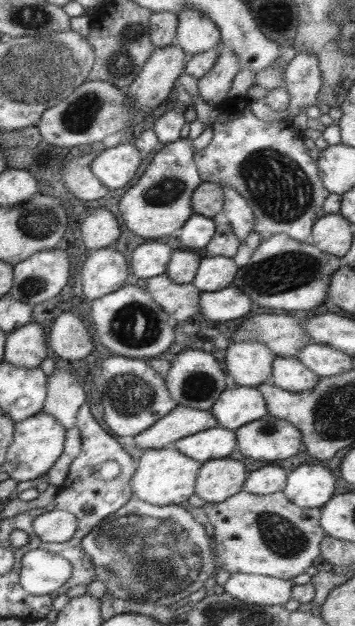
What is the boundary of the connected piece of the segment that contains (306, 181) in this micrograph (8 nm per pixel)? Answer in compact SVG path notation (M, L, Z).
M228 97L216 106L219 115L211 124L213 139L207 147L195 152L201 180L230 187L240 193L253 210L255 232L262 239L285 233L293 240L307 243L316 220L325 216L323 205L331 193L324 187L317 160L310 156L303 132L294 130L291 118L275 115L266 121L258 119L250 110L250 102L247 97Z

